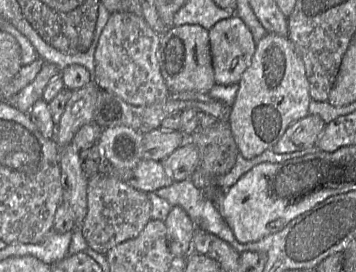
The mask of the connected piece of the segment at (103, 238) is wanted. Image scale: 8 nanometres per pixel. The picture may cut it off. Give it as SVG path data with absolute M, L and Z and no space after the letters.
M101 171L88 179L87 209L79 227L87 246L100 254L106 254L114 246L135 238L151 220L151 203L147 193L134 189L118 179L110 171Z

